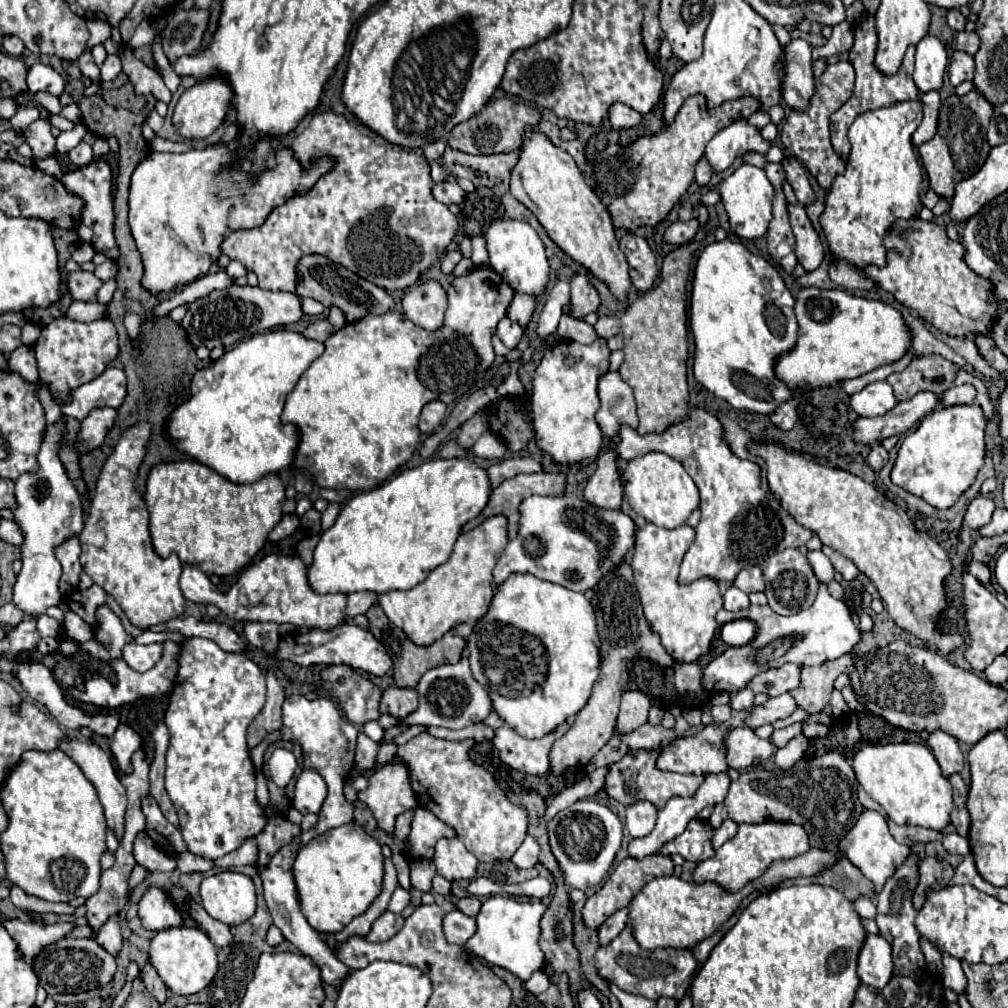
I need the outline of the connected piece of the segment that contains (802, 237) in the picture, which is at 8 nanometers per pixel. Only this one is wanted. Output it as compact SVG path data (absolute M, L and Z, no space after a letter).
M790 204L788 212L790 212L790 226L796 236L798 262L804 266L806 272L812 272L824 260L824 246L822 246L816 230L812 228L812 222L808 220L804 206Z

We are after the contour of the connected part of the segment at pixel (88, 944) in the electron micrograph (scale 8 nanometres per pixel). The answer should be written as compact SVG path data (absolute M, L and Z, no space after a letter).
M64 936L56 944L42 948L42 952L34 958L32 968L40 980L40 986L48 992L48 996L80 994L80 992L88 992L100 986L108 986L116 974L116 960L94 940Z

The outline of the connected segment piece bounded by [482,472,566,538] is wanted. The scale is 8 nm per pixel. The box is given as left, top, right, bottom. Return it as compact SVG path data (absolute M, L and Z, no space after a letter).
M538 472L538 474L518 474L502 482L490 496L484 518L494 514L504 514L508 518L508 536L514 538L520 528L520 504L526 496L562 496L566 492L566 474L564 472Z

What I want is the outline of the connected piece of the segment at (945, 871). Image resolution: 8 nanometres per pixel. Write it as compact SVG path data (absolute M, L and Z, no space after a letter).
M926 856L920 862L920 884L914 892L914 908L920 910L924 906L928 892L948 886L952 874L954 874L954 868L948 862L940 860L936 856Z

